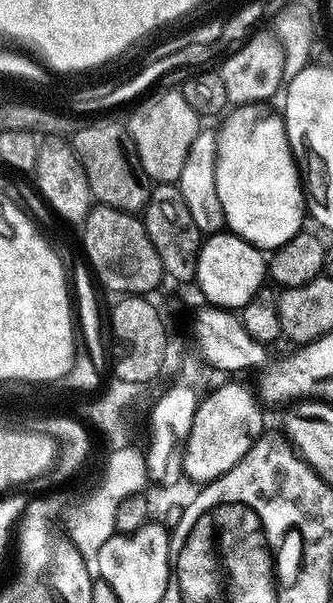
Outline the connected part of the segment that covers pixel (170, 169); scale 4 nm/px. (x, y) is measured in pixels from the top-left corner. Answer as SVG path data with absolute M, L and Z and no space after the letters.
M173 88L157 91L150 91L132 105L133 113L127 119L129 137L150 181L176 184L179 174L183 174L183 162L187 162L187 150L191 150L191 142L195 142L197 133L202 131L203 120L187 102L184 91L176 92Z

